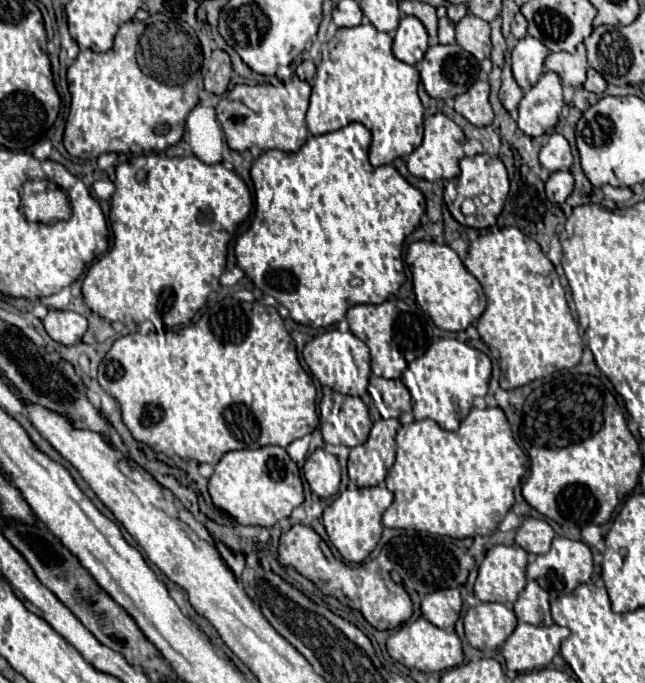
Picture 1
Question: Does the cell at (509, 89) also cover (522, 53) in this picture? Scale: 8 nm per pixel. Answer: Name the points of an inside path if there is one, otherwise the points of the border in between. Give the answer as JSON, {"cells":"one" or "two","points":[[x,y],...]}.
{"cells":"two","points":[[508,59],[510,61],[512,73],[515,77],[515,80],[517,81],[517,84],[522,88],[522,91],[525,92]]}

